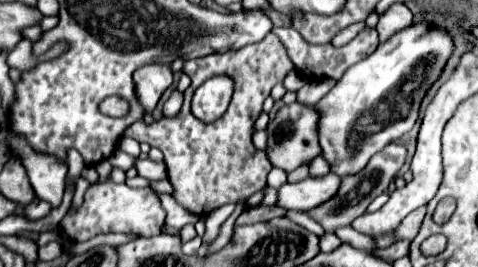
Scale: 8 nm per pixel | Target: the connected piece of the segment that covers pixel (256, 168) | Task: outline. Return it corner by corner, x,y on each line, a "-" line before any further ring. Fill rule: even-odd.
272,32
262,42
244,46
240,50
188,60
184,64
184,72
188,70
192,84
184,92
184,104
180,112
174,118
162,118
152,124
144,124
140,120
132,124
122,137
148,142
150,146
162,150
168,180
174,186
174,198
192,214
204,216
228,202
236,204
240,200
246,200
248,196
266,186
266,176
272,170
272,164
268,162
266,154
262,150
256,150
252,144
254,122
260,116
262,102
266,96
270,96
272,86
276,82
282,82
292,68
294,66
282,42
-
228,72
230,78
234,78
234,96
228,110
222,118
218,118
212,124
200,122
190,112
190,98
194,90
206,78

